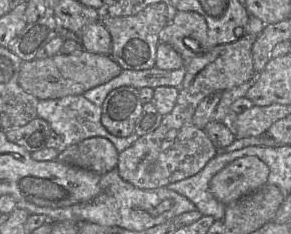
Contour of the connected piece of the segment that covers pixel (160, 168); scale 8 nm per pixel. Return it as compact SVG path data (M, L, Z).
M246 33L237 41L212 47L208 52L191 59L186 63L187 71L179 87L179 96L173 110L163 116L160 125L148 134L139 138L128 148L118 154L117 170L125 181L140 189L155 189L165 187L170 183L183 180L198 173L207 162L217 155L214 146L204 129L196 127L192 121L199 103L214 92L232 89L256 76L252 60L252 48L257 36Z

